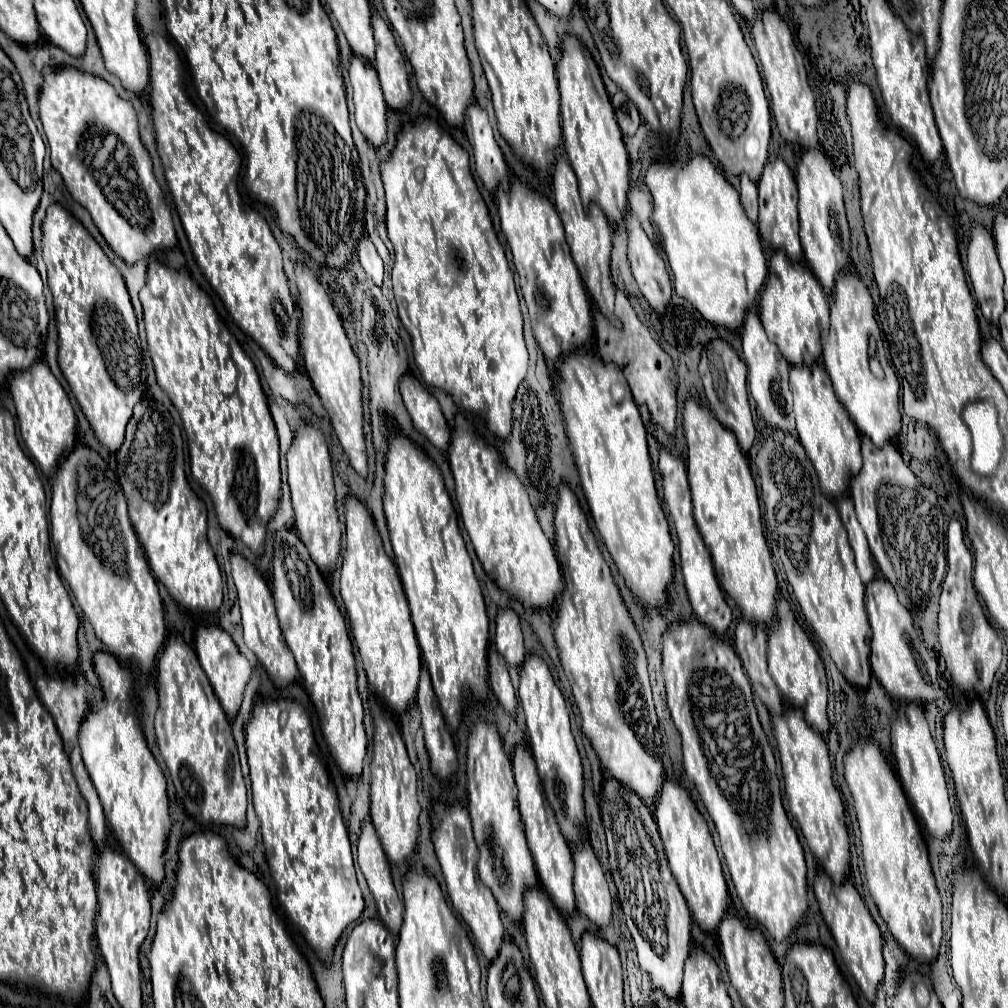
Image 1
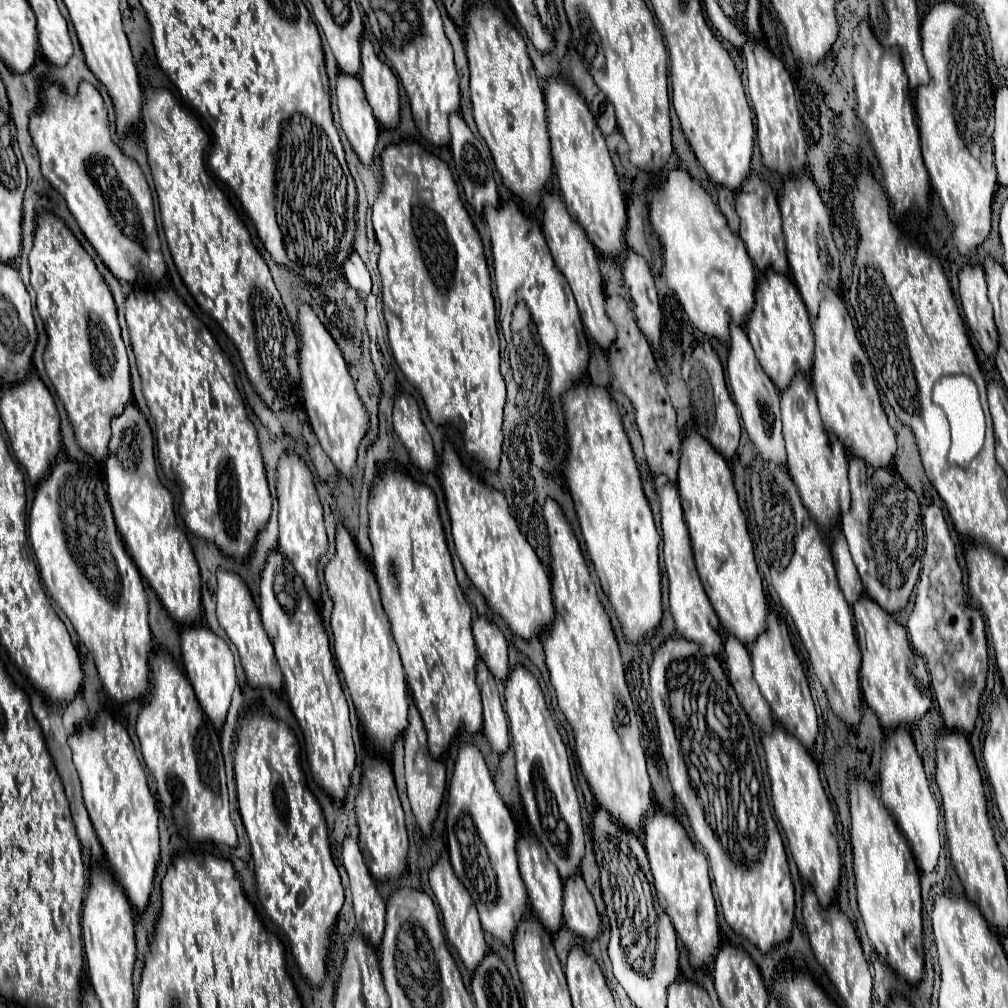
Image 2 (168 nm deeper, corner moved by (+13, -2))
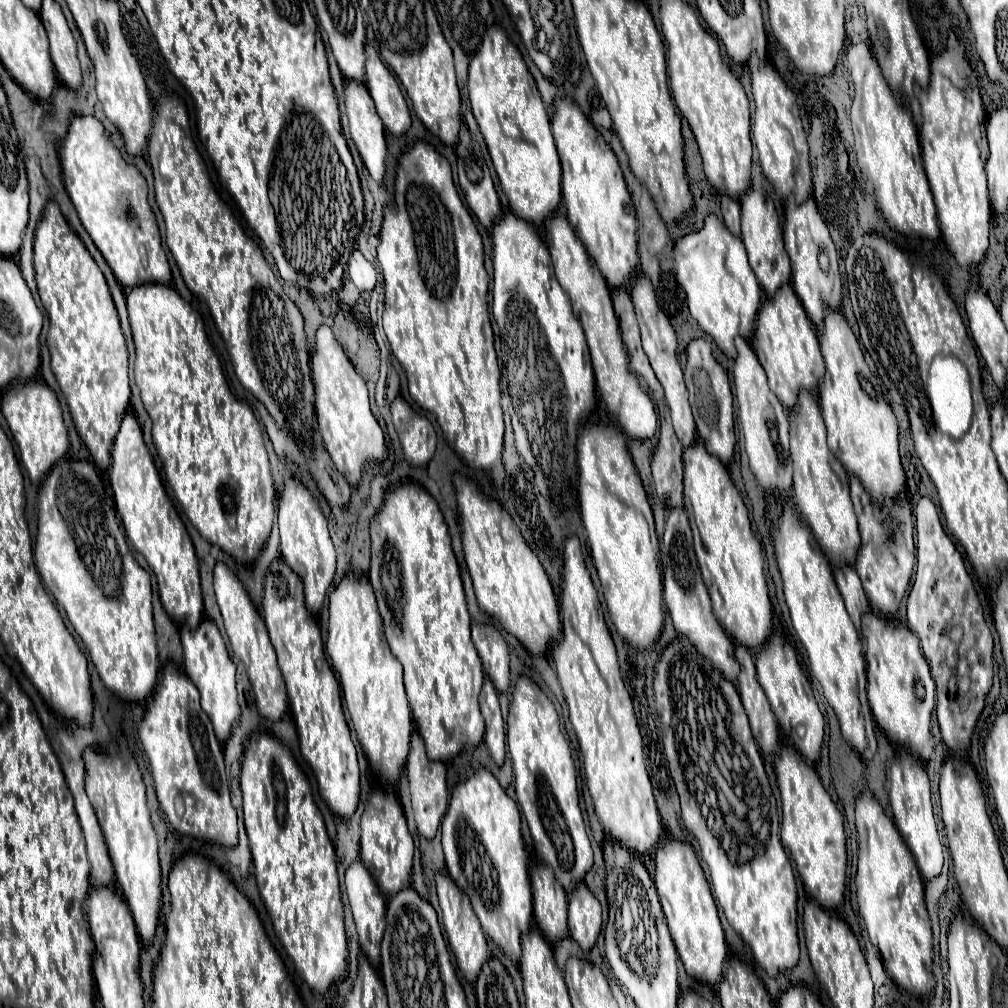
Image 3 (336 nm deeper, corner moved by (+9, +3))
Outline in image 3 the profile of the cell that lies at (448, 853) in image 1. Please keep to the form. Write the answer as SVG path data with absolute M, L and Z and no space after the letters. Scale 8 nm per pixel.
M438 874L436 876L436 888L438 888L440 908L442 908L442 924L444 924L444 930L446 930L446 936L448 936L450 950L454 952L456 964L458 964L460 972L464 974L464 978L474 984L476 978L478 978L478 974L480 974L480 970L482 970L482 964L488 958L486 938L484 938L482 928L480 928L478 916L474 916L474 910L470 908L468 896L464 892L460 892L460 888L450 880L450 876Z

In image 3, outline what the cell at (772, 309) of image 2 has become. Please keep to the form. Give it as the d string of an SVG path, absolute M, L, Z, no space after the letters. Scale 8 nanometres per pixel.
M782 288L776 294L774 302L766 302L758 314L756 332L754 332L754 352L768 376L770 390L778 396L786 410L792 410L798 402L798 392L806 388L814 392L824 376L824 360L818 346L817 335L812 330L812 324L798 304L794 292L790 288Z

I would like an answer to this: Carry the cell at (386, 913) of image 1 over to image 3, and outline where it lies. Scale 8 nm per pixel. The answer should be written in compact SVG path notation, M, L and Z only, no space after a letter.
M360 860L346 870L346 888L360 948L370 964L380 966L380 942L386 924L386 900Z

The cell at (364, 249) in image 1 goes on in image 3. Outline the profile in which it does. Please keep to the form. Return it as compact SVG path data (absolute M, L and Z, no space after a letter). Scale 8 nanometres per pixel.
M354 250L350 254L348 276L356 284L356 288L362 290L362 292L364 290L370 292L374 288L374 284L376 284L376 270L374 270L374 266L358 250Z

